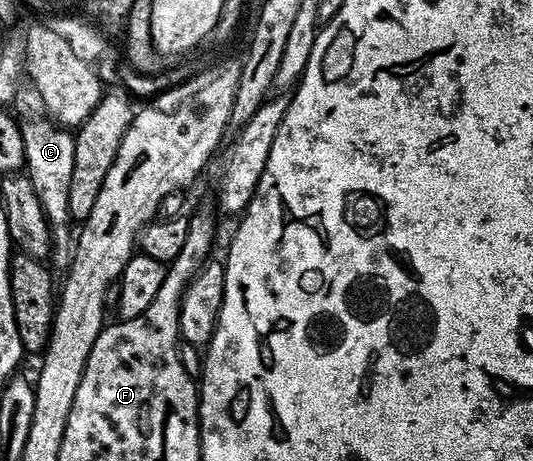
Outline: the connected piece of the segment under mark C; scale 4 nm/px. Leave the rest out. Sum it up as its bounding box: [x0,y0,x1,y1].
[20,115,75,270]

